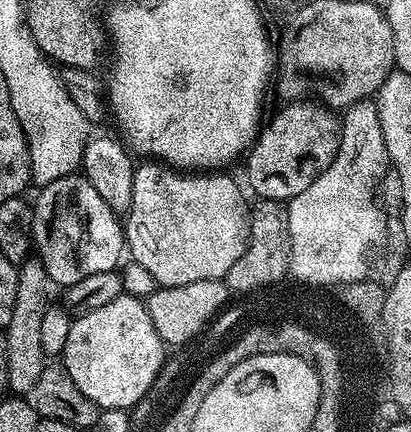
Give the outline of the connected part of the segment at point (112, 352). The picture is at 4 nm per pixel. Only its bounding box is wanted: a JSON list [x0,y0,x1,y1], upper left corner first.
[62,294,166,410]

